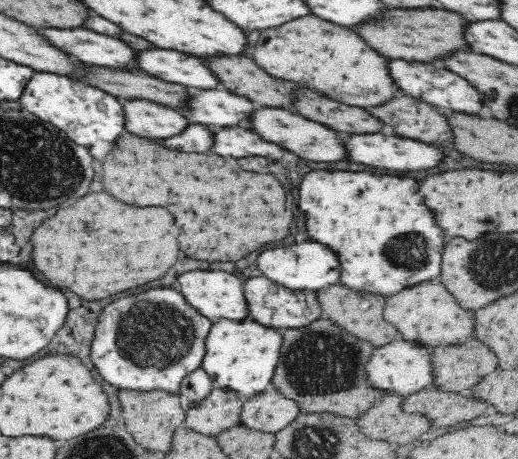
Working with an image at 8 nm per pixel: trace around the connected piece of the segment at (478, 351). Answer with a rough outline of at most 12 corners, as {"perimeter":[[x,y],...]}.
{"perimeter":[[481,341],[433,348],[432,386],[467,393],[499,369]]}

